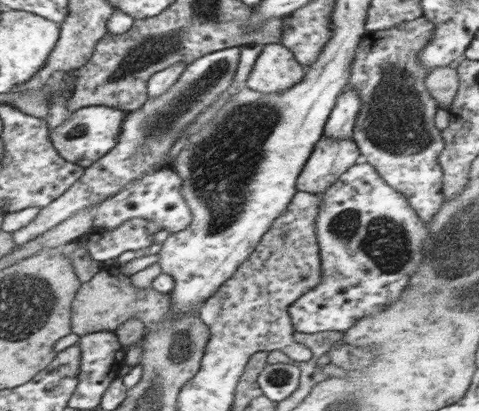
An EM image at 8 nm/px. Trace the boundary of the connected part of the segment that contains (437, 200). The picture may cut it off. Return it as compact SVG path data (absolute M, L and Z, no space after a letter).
M425 16L401 22L389 30L367 32L357 44L349 64L349 82L343 90L355 92L361 102L353 124L353 142L361 152L361 160L371 164L385 182L403 192L425 224L429 224L445 204L445 172L439 164L445 138L433 130L437 100L431 98L427 86L421 82L427 74L421 54L433 34L435 24Z

